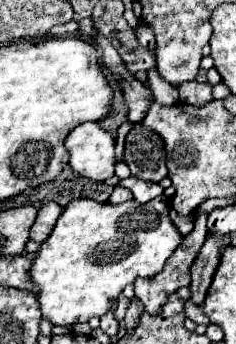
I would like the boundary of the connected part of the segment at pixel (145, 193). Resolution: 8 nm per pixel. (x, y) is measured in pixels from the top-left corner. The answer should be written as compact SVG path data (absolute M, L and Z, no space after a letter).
M137 177L123 179L119 185L121 185L121 187L127 187L127 189L131 189L131 193L135 195L135 199L137 199L139 203L151 201L151 199L155 199L155 197L159 197L159 195L163 193L161 185L157 185L157 183L151 183L151 181L141 181L141 179L137 179Z

